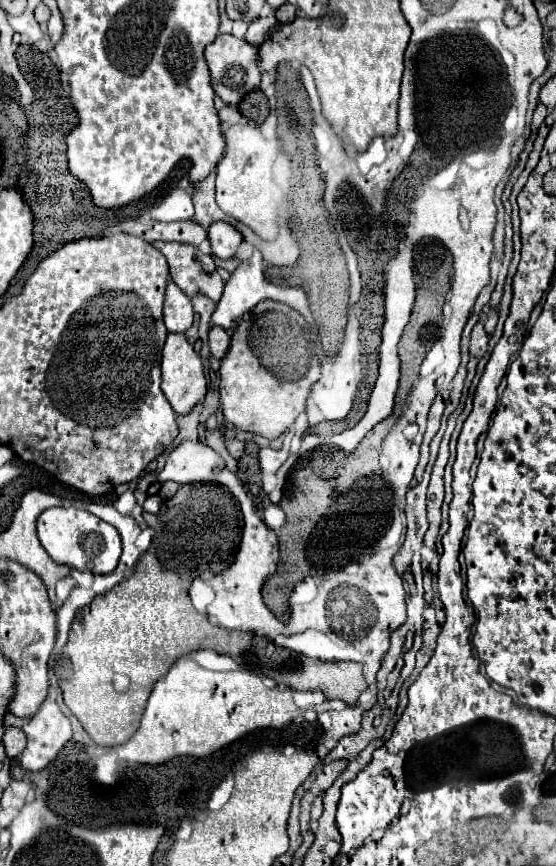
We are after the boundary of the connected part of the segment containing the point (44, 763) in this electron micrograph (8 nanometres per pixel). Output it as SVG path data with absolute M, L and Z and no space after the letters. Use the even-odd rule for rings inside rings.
M51 698L43 702L39 712L29 718L21 730L27 736L27 748L21 754L21 766L29 772L47 768L73 736L69 718Z

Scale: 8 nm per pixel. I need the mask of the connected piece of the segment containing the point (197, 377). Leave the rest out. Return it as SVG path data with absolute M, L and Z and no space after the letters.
M169 334L167 342L163 346L163 358L161 358L161 372L163 372L163 382L161 390L167 396L171 408L175 410L177 416L187 416L197 402L201 402L207 394L207 376L203 370L203 362L199 360L197 352L193 346L187 342L183 334Z

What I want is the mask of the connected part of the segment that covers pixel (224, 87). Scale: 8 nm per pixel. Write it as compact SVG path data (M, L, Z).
M219 34L207 48L205 48L205 60L211 70L211 84L215 94L227 104L237 108L243 96L259 88L261 84L261 70L257 66L259 58L259 48L247 44L245 40L239 40L231 34Z

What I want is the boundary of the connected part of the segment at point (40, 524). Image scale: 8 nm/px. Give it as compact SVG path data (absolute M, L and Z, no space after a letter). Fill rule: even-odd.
M49 508L37 520L37 536L47 554L69 568L77 568L91 574L111 574L121 556L121 536L117 528L99 520L91 512L77 508Z

